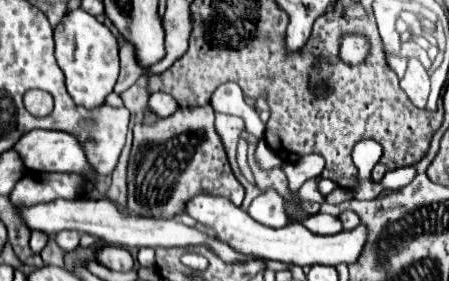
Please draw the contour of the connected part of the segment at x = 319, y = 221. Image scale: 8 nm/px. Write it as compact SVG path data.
M321 212L315 216L303 218L303 226L315 234L337 234L343 230L343 222L337 216L321 214Z

